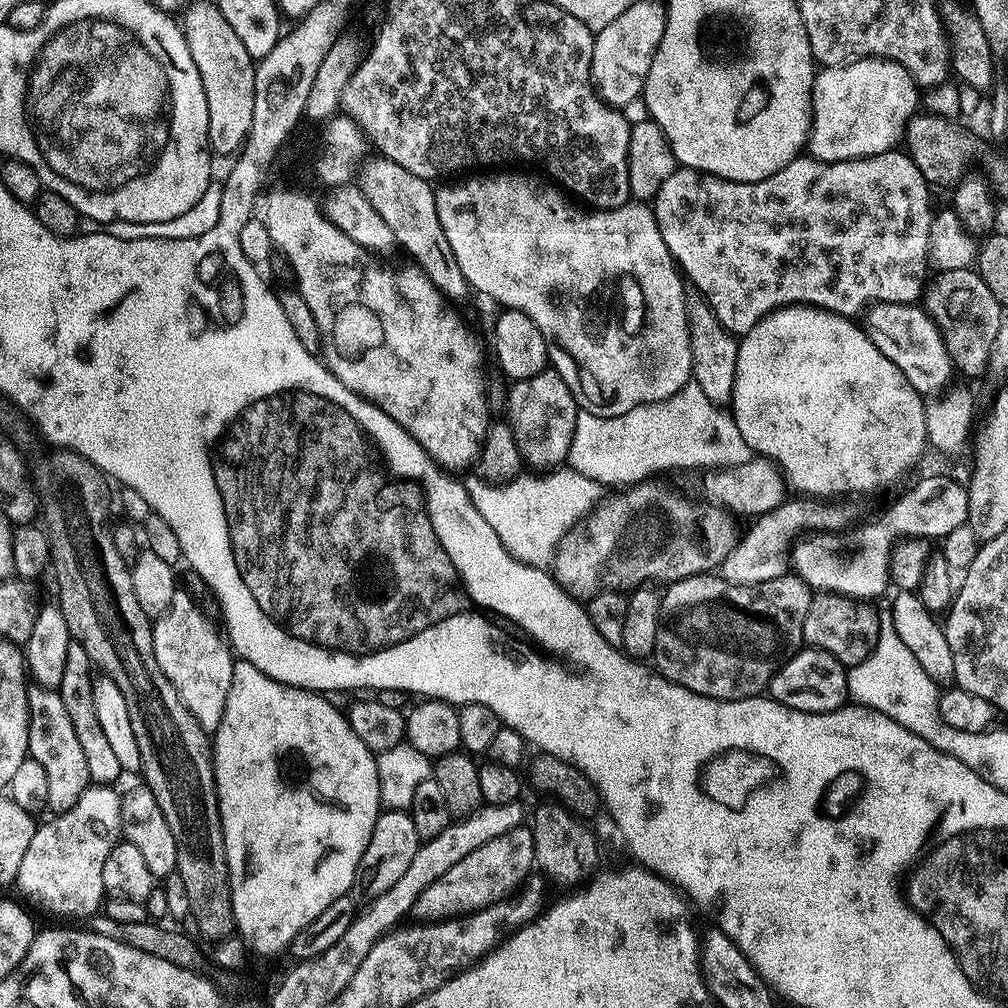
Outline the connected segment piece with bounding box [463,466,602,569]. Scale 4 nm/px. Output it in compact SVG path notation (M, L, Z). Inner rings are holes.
M561 466L545 474L521 474L514 477L508 484L487 484L479 475L472 474L469 480L465 479L463 485L468 492L470 502L474 502L474 510L494 526L494 534L506 546L506 550L518 562L529 564L535 568L547 569L556 556L556 547L560 544L569 529L575 527L593 507L593 504L601 497L602 486L586 474L578 474L571 466Z

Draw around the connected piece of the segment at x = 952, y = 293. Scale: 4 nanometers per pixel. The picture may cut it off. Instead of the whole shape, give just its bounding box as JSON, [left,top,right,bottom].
[922,268,1002,376]

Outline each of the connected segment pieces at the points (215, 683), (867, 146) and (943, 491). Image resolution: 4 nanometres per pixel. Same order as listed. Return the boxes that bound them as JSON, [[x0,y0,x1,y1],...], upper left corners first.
[[152,590,234,734],[807,56,922,164],[879,476,968,540]]

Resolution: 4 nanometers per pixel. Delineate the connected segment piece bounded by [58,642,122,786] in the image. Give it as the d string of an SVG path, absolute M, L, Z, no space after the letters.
M75 642L68 646L66 670L62 670L62 682L58 689L62 702L66 706L66 714L70 714L70 722L74 722L74 734L78 734L78 742L82 746L82 754L86 754L86 767L90 770L90 781L96 786L112 786L122 776L118 766L118 758L113 753L110 742L106 742L106 734L102 734L102 726L98 724L98 714L94 706L94 665L89 660L86 650Z

